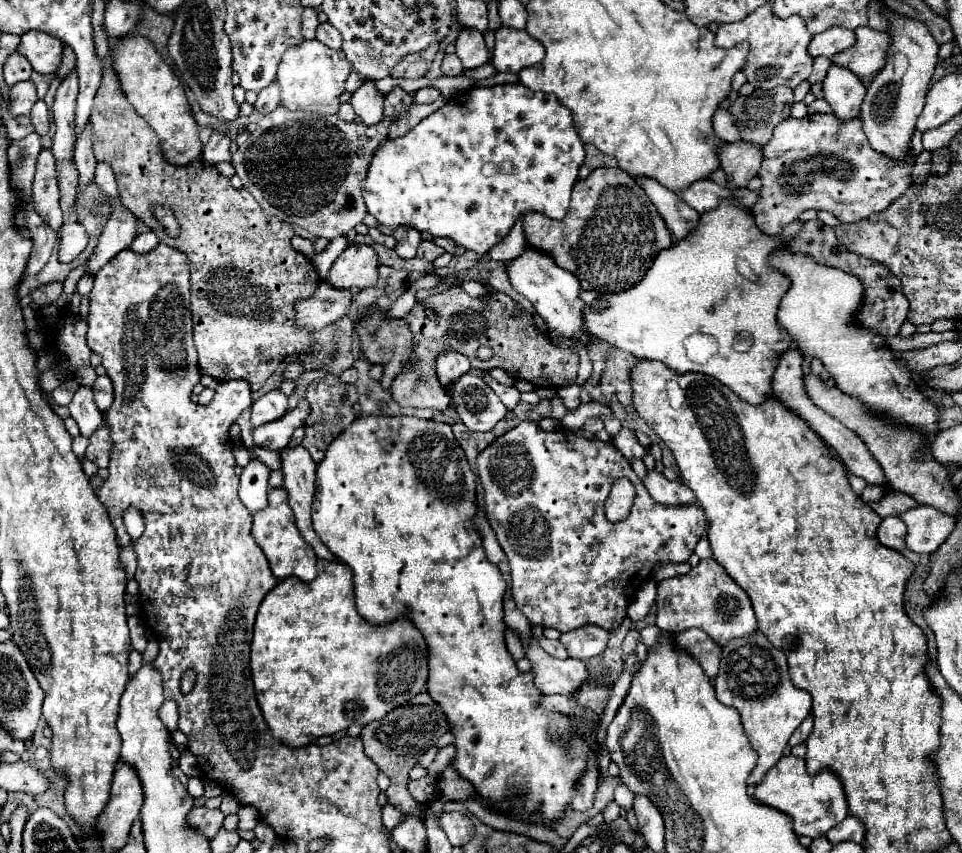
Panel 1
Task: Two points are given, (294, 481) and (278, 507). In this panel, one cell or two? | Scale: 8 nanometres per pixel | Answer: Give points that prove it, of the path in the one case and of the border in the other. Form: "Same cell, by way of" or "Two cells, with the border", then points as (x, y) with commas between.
Two cells, with the border (284, 488), (287, 490), (288, 502), (293, 510), (297, 527), (303, 539), (313, 548), (318, 560)

